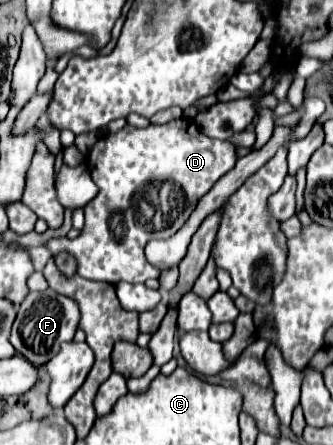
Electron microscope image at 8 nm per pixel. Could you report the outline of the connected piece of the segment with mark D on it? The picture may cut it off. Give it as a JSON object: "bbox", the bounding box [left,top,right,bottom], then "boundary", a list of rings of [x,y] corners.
{"bbox":[44,119,236,283],"boundary":[[[176,119],[166,125],[148,125],[144,129],[126,125],[118,133],[110,133],[94,143],[94,147],[86,155],[86,165],[90,169],[92,181],[98,187],[98,195],[84,208],[85,224],[82,235],[78,239],[68,239],[68,243],[44,243],[52,255],[66,251],[76,259],[78,275],[90,281],[106,281],[106,283],[144,283],[148,279],[156,279],[160,271],[154,271],[144,257],[144,247],[152,239],[168,239],[174,235],[182,223],[190,217],[198,199],[206,195],[212,185],[226,175],[236,163],[234,145],[220,139],[210,139],[192,119]]]}

